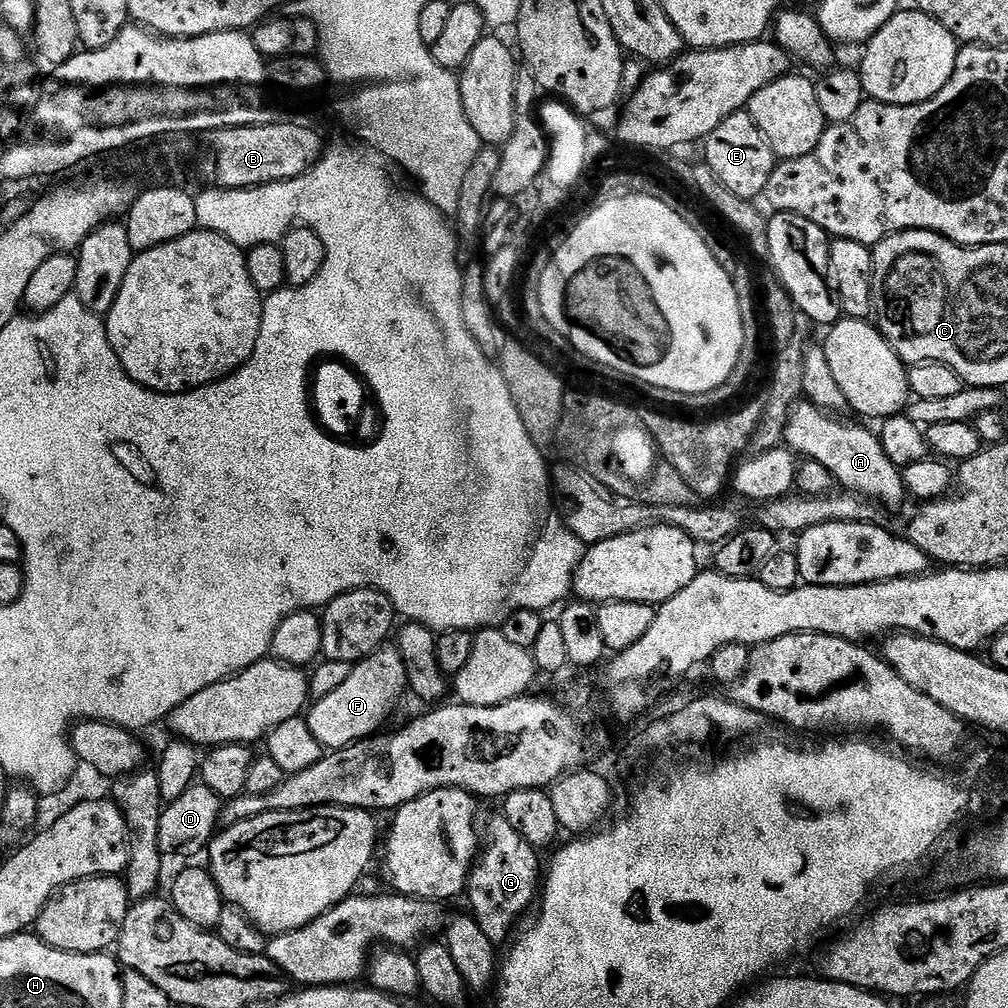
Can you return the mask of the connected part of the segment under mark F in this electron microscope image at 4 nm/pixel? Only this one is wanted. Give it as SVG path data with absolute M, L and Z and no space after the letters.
M394 646L379 648L374 654L352 665L350 678L346 678L346 682L342 682L334 694L326 694L307 709L310 734L314 734L314 738L318 738L326 750L332 751L379 733L383 729L380 727L383 726L384 719L395 710L396 703L403 698L404 692L406 696L407 688L406 666L400 651Z

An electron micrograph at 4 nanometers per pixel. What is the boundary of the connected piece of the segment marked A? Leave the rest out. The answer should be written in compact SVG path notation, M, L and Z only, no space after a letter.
M800 402L788 413L788 424L784 427L783 443L797 454L803 454L814 462L822 462L830 470L833 481L841 489L851 490L877 505L900 508L909 499L904 486L904 473L886 458L879 435L860 424L847 424L844 418L825 414L807 402Z

